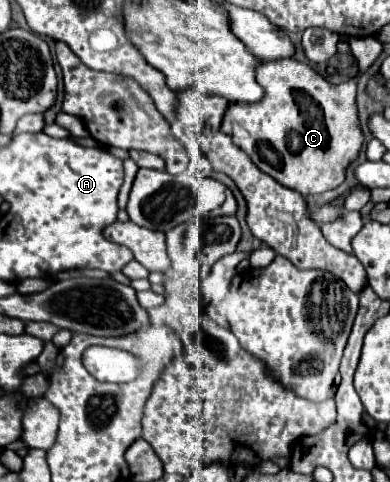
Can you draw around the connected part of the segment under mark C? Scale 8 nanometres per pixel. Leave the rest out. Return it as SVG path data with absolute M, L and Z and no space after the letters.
M284 59L284 61L264 61L256 71L258 83L264 87L266 95L260 103L230 103L226 115L224 107L226 101L222 97L208 97L204 107L204 121L210 127L220 127L222 131L234 139L242 151L250 155L250 159L256 163L258 169L262 169L266 175L274 177L284 187L290 187L304 197L314 193L324 193L328 189L338 187L346 179L346 169L358 159L360 149L364 145L364 133L358 119L358 107L356 107L356 81L348 83L326 83L322 75L318 75L310 65L300 63L296 59Z

